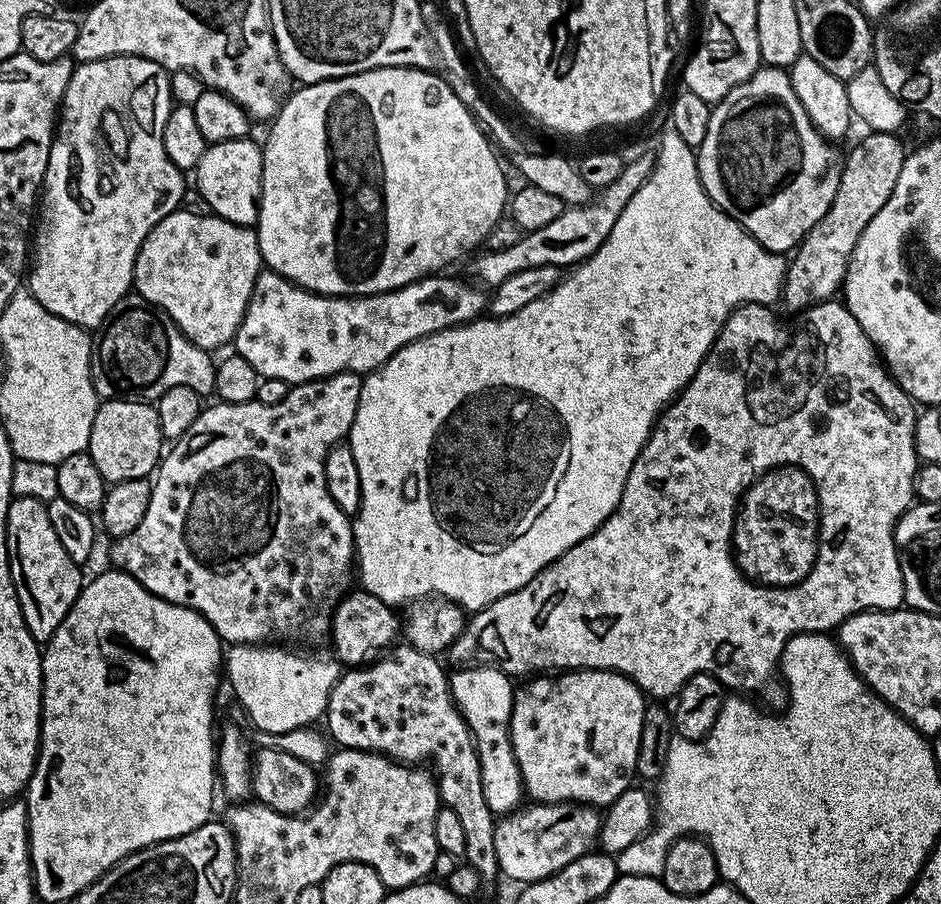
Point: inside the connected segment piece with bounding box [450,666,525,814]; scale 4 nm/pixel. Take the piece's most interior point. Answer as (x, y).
(483, 694)

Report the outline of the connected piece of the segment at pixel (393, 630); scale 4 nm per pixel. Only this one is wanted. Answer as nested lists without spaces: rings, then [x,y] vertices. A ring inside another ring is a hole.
[[[355,590],[330,616],[330,637],[335,659],[344,666],[367,666],[380,659],[397,643],[396,635],[402,632],[402,620],[396,617],[397,609],[391,604],[382,602],[374,594],[363,590]]]

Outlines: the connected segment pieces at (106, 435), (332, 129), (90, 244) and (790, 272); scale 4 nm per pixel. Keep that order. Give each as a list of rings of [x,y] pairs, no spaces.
[[[117,398],[104,400],[97,407],[86,451],[90,458],[94,458],[98,474],[102,474],[109,485],[114,485],[151,477],[162,459],[160,444],[162,437],[155,407],[143,400]]]
[[[375,68],[353,76],[340,76],[336,80],[320,80],[316,84],[297,87],[281,104],[280,111],[271,121],[272,129],[268,137],[262,140],[264,161],[260,216],[254,225],[260,243],[261,261],[291,284],[320,296],[377,296],[380,292],[405,288],[407,284],[431,276],[437,270],[447,269],[444,268],[447,264],[460,259],[463,261],[469,254],[475,253],[483,245],[490,230],[494,230],[496,223],[505,219],[510,193],[505,165],[500,165],[493,141],[472,115],[473,109],[464,105],[458,94],[450,90],[443,75],[422,68]]]
[[[107,56],[104,60],[77,63],[72,80],[68,83],[68,89],[64,92],[62,111],[58,116],[58,131],[52,141],[50,158],[44,175],[42,207],[39,209],[38,223],[34,228],[34,251],[30,256],[26,287],[34,294],[34,298],[38,298],[38,302],[42,302],[42,306],[46,306],[46,310],[50,310],[50,314],[58,314],[58,318],[66,318],[66,322],[76,324],[82,329],[99,329],[110,314],[110,310],[114,310],[114,306],[123,296],[129,295],[134,284],[132,278],[134,262],[138,258],[138,250],[142,242],[146,242],[150,230],[154,230],[154,226],[158,226],[162,218],[166,218],[181,207],[180,199],[184,196],[185,173],[178,166],[174,166],[170,158],[166,158],[166,146],[162,138],[162,130],[166,130],[166,118],[174,107],[169,75],[168,69],[161,64],[150,62],[141,56]]]
[[[869,131],[866,136],[868,137],[865,140],[860,140],[853,146],[849,156],[847,153],[843,157],[838,194],[834,194],[834,202],[830,210],[826,210],[824,217],[804,235],[791,257],[793,260],[790,260],[787,265],[782,289],[782,304],[785,304],[793,314],[799,314],[813,304],[823,304],[825,300],[833,299],[843,289],[848,263],[854,254],[854,248],[858,246],[858,240],[862,238],[862,230],[870,226],[870,218],[874,218],[874,214],[878,214],[878,210],[886,206],[886,198],[894,194],[898,174],[902,174],[906,147],[904,148],[903,142],[899,140],[901,137],[895,132]]]

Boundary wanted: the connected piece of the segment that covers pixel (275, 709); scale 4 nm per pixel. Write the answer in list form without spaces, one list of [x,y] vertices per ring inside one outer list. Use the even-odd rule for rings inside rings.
[[[269,642],[263,646],[258,644],[234,644],[226,652],[226,680],[232,683],[232,692],[240,699],[242,707],[248,711],[252,719],[251,727],[270,734],[284,734],[290,730],[298,730],[315,725],[316,719],[323,717],[328,710],[328,699],[332,687],[342,675],[342,668],[331,655],[311,656],[308,652],[295,652],[288,646],[277,646]]]

